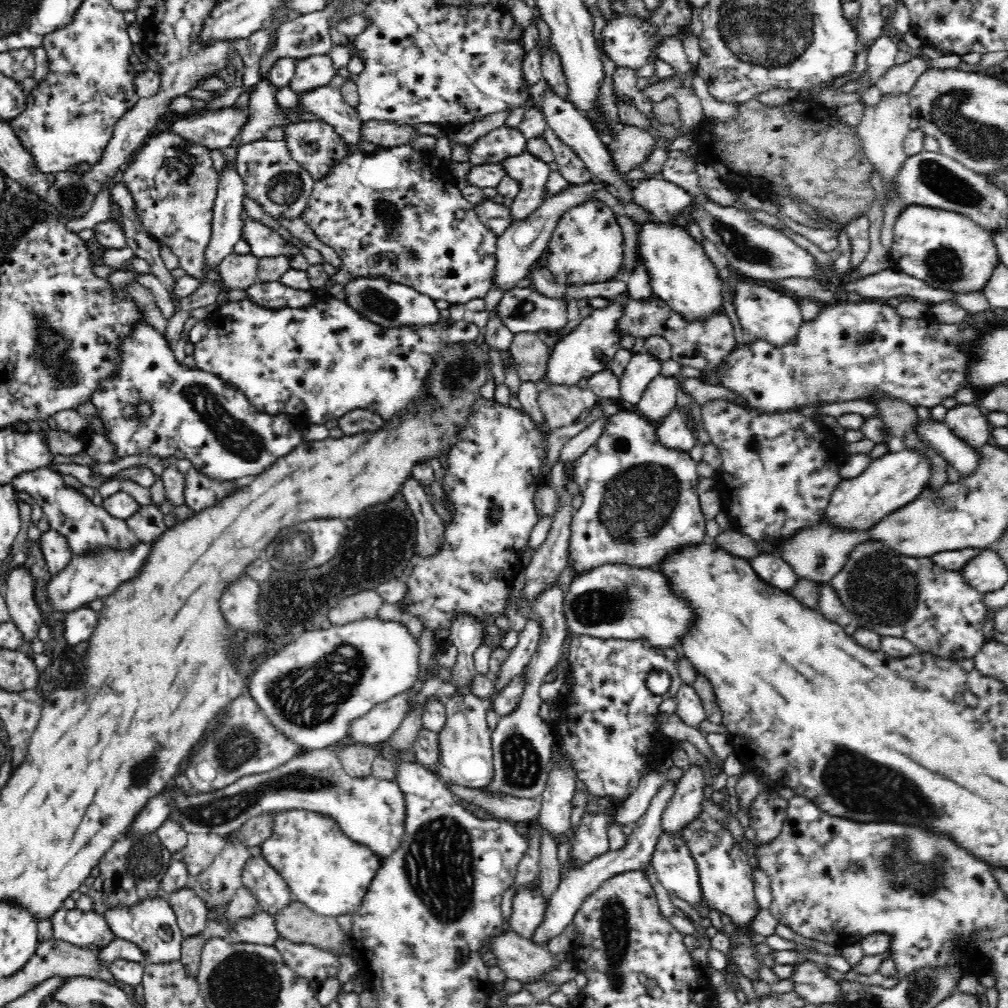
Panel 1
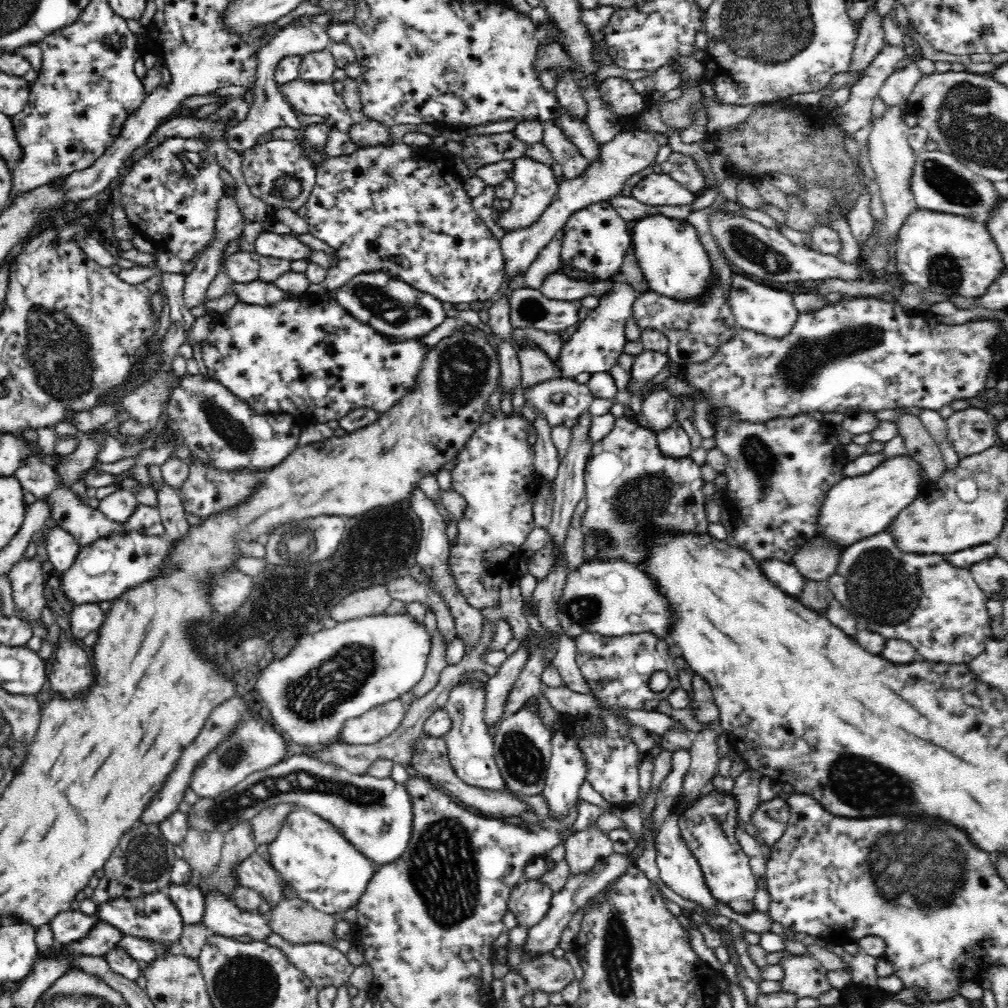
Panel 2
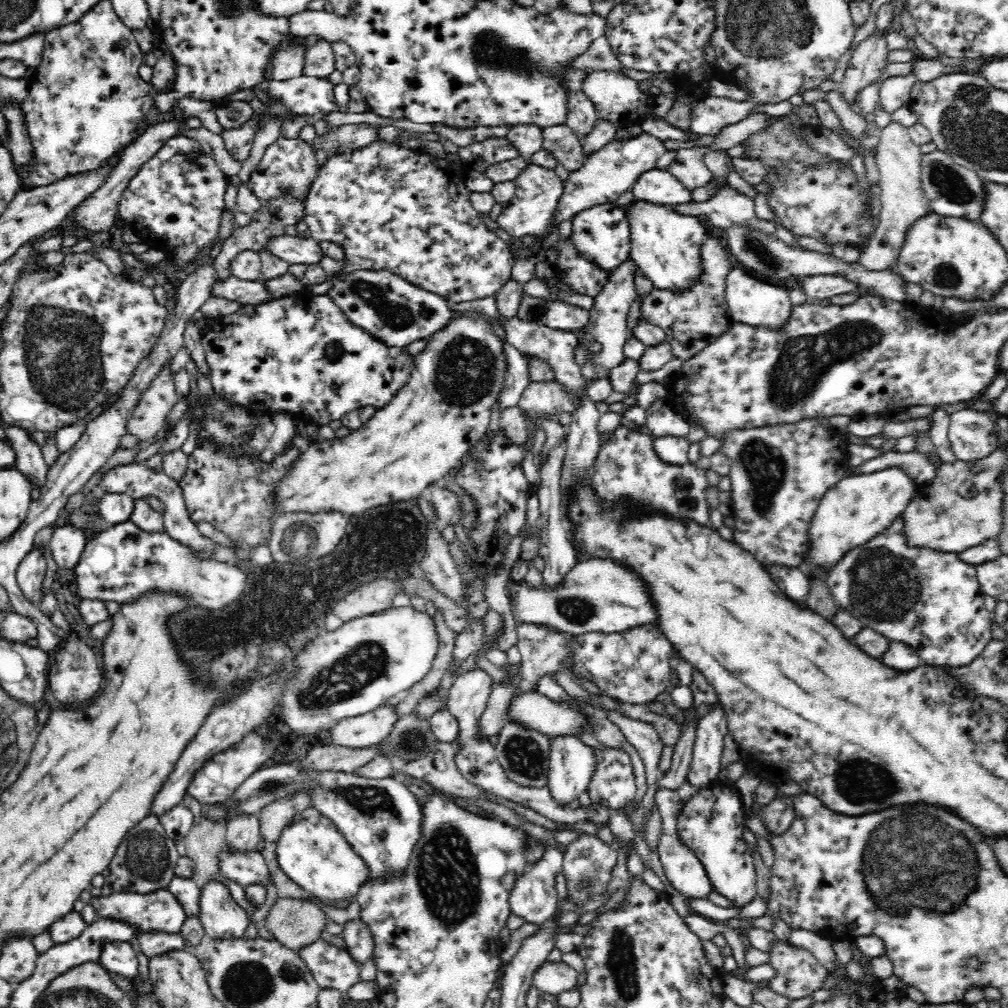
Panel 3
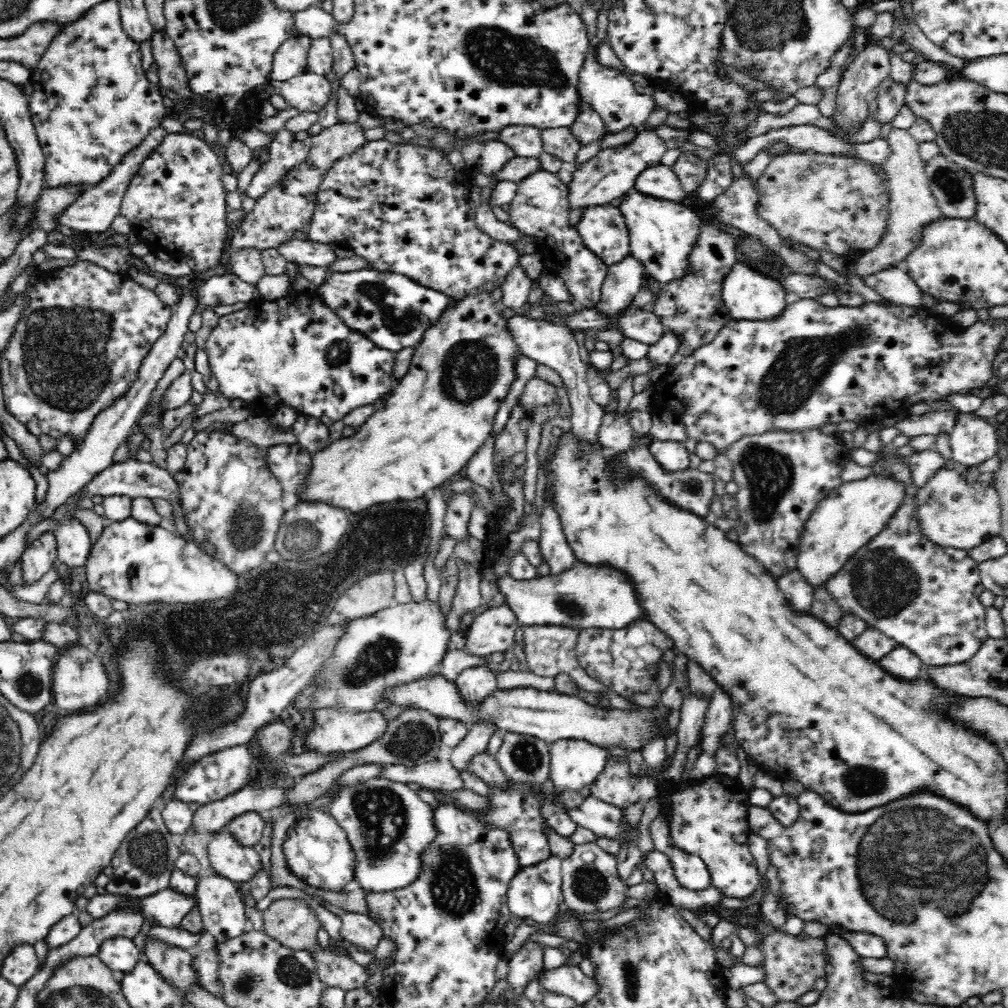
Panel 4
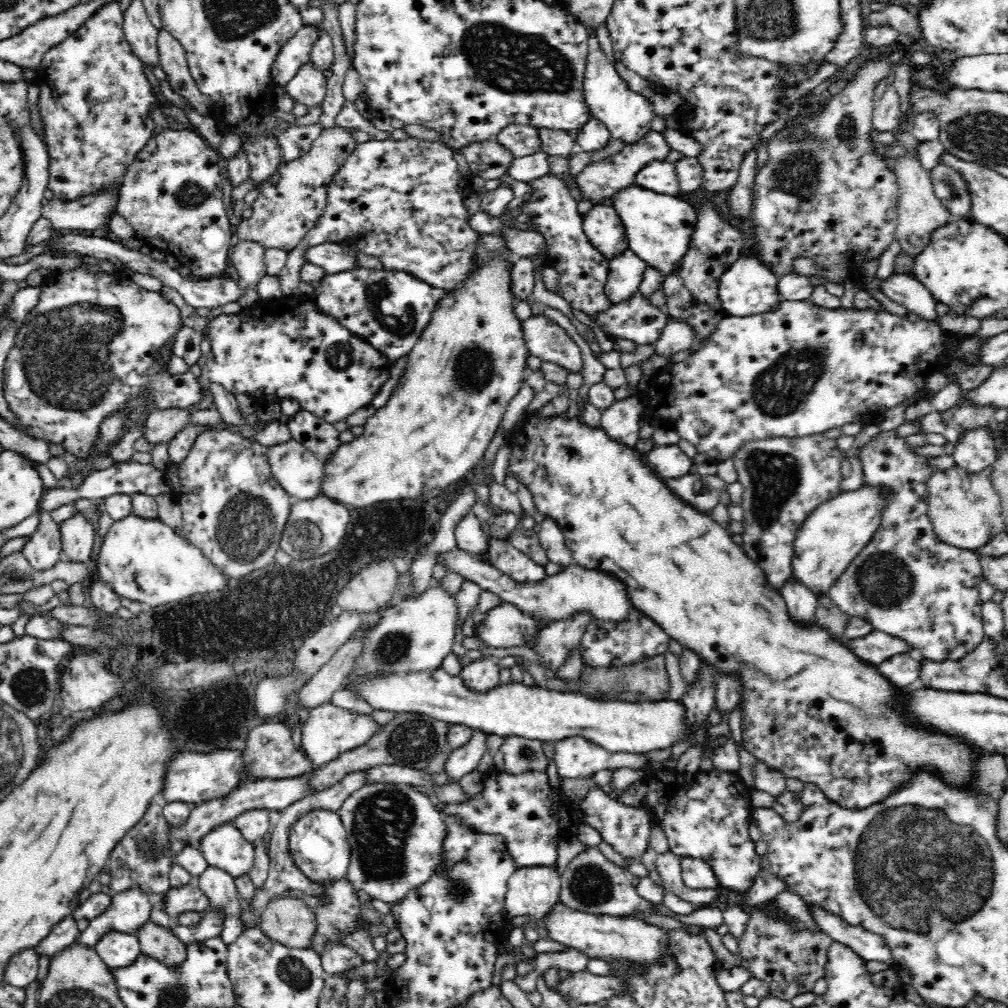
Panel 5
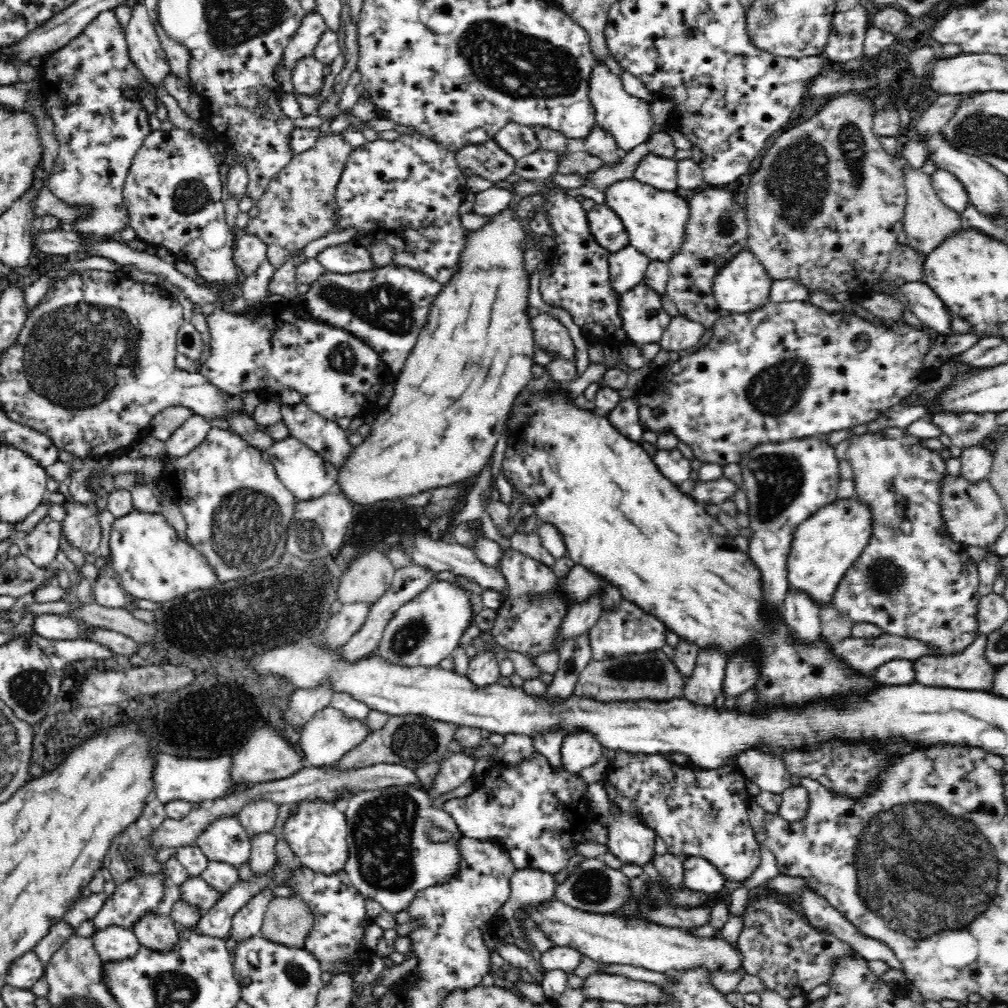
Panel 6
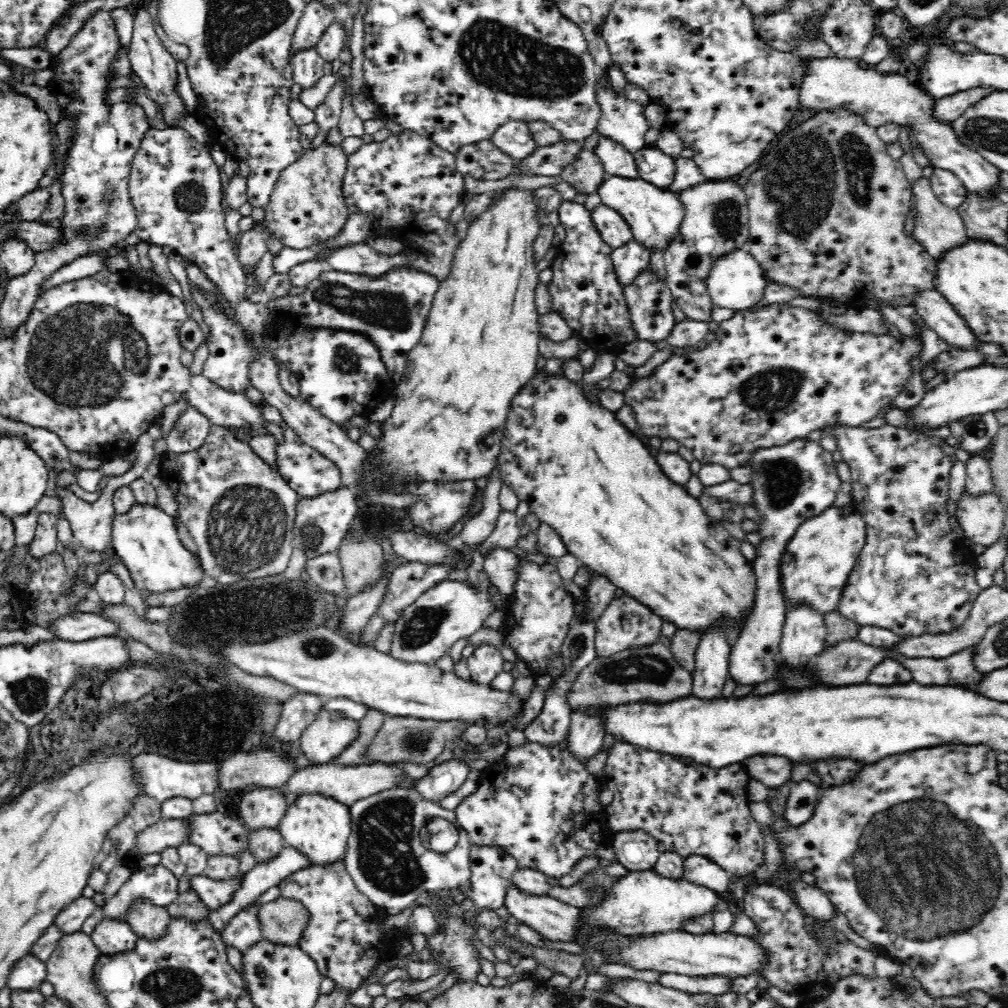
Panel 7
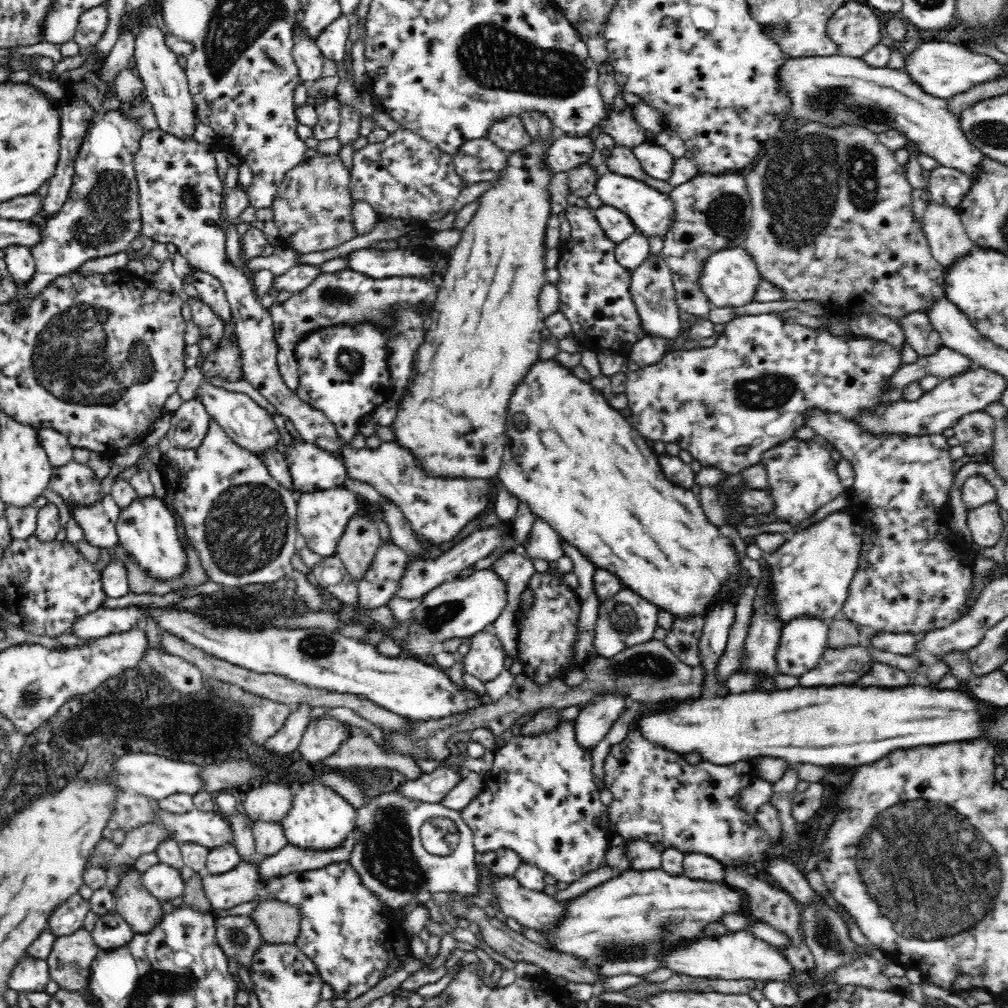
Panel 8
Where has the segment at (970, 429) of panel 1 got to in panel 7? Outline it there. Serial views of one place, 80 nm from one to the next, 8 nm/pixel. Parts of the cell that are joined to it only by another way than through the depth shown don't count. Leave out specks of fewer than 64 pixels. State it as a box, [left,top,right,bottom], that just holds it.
[965,453,996,498]

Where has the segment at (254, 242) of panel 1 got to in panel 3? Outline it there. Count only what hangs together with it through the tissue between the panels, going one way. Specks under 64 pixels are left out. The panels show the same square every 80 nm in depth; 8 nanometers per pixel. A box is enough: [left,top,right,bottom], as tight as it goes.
[266,235,326,264]

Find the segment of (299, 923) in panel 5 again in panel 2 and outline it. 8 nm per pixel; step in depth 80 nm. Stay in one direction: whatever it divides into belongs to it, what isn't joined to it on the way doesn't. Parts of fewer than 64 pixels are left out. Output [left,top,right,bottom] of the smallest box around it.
[268,895,336,945]

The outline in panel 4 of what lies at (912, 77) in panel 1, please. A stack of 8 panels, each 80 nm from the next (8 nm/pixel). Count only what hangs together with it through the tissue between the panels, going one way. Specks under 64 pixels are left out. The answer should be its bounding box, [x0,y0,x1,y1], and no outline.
[872,77,906,126]

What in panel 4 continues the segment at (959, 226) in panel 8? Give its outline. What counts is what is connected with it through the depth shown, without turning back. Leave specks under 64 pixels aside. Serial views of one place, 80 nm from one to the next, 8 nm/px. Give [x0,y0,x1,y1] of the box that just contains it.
[854,128,945,278]

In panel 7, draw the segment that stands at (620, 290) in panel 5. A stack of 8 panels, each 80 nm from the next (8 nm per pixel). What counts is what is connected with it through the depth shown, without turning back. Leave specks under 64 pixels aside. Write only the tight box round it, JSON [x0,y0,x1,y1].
[612,239,650,286]

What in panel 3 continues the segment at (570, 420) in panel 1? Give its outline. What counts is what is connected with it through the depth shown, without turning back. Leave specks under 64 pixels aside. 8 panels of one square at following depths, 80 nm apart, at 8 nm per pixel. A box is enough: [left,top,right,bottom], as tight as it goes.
[520,380,574,415]

